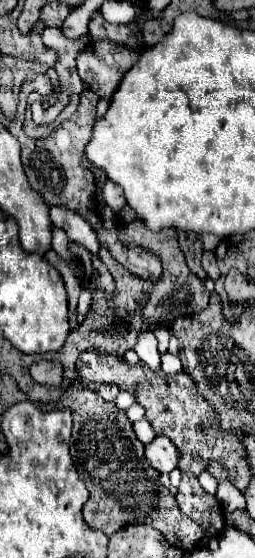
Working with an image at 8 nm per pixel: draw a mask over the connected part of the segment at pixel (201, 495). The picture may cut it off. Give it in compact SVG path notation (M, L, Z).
M182 476L178 492L176 492L176 502L178 508L192 520L196 520L206 529L209 524L216 526L216 532L220 534L224 528L224 518L222 518L222 506L216 500L216 496L208 494L202 490L198 484L198 478L194 476Z

